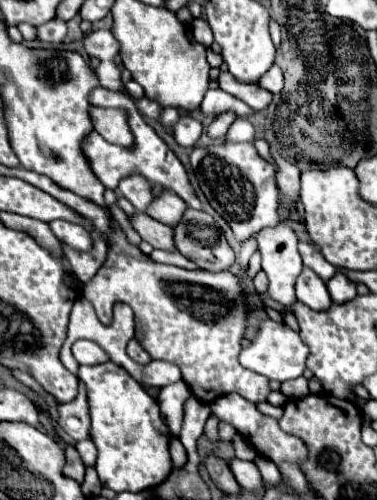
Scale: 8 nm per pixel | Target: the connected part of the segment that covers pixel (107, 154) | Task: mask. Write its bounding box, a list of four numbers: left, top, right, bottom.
[83,87,203,209]

